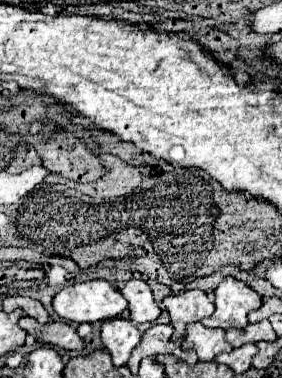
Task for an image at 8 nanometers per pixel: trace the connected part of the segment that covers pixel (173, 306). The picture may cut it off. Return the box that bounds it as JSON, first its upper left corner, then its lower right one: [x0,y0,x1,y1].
[163,290,215,340]

